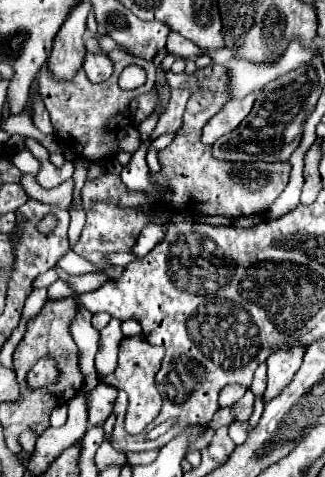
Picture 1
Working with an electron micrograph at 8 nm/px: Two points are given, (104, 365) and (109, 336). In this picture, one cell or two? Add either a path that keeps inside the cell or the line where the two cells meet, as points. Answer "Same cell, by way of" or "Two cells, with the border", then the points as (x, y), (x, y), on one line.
Same cell, by way of (108, 351)

